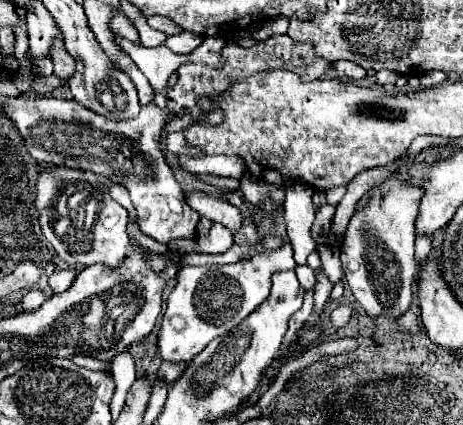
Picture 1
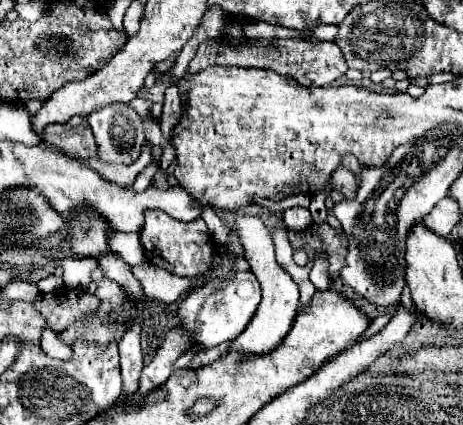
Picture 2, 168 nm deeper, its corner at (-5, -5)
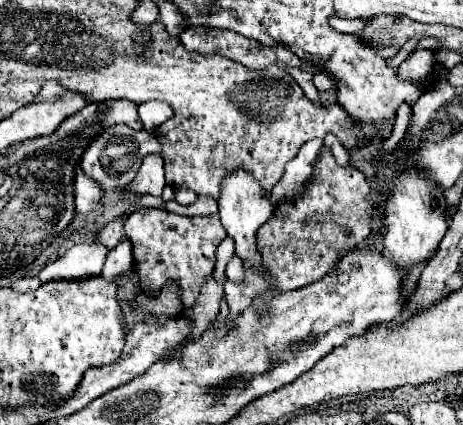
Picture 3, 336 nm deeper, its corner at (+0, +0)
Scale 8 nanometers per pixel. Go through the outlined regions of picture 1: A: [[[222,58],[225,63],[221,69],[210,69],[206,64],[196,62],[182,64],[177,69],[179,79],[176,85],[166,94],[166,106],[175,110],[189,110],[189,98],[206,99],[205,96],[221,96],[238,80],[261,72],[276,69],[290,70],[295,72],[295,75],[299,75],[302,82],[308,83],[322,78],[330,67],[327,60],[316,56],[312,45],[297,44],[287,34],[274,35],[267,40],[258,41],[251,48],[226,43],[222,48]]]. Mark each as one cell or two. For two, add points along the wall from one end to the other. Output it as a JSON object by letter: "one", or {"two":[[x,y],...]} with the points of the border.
{"A":"one"}

